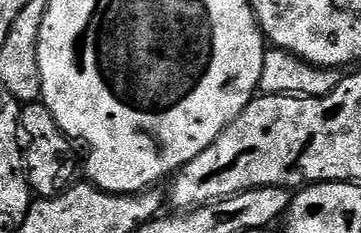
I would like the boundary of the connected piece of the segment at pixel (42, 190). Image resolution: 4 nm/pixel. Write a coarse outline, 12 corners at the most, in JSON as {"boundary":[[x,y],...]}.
{"boundary":[[43,101],[20,108],[20,146],[33,196],[77,182],[73,140]]}

